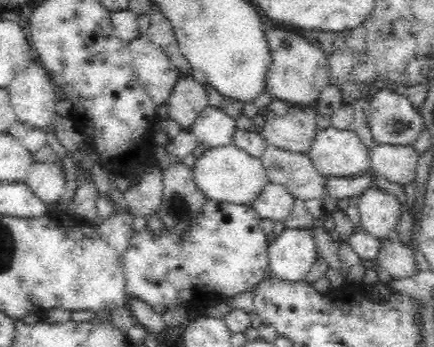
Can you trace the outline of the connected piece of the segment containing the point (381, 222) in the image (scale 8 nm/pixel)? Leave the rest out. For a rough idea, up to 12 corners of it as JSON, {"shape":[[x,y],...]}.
{"shape":[[368,189],[355,204],[359,228],[384,239],[399,222],[394,192]]}

